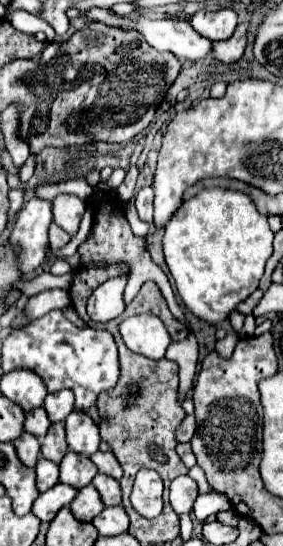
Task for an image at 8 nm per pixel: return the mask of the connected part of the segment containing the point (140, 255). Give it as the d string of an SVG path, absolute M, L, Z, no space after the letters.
M111 191L111 193L105 193L105 195L97 201L97 205L95 205L95 219L93 219L93 235L89 237L89 241L81 243L79 255L81 255L81 263L83 263L83 265L91 265L91 263L119 263L119 261L131 265L124 292L124 301L126 304L133 300L144 282L149 280L157 281L157 285L159 285L163 297L165 297L167 303L169 303L171 313L185 323L183 313L181 313L181 309L179 309L178 301L175 301L175 293L173 293L173 289L171 289L171 285L169 285L167 275L165 275L163 269L151 259L149 251L145 249L145 239L133 235L133 231L131 231L131 227L129 227L129 223L127 223L127 219L125 219L125 213L123 213L123 209L121 209L117 197L113 195L113 191Z

